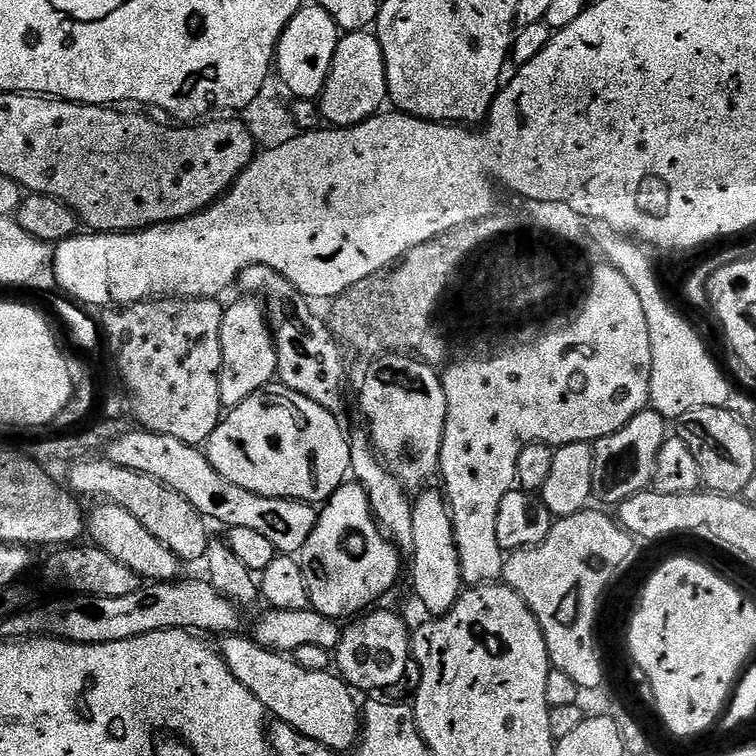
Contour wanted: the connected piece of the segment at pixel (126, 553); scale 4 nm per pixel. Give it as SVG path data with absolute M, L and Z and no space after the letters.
M107 502L97 505L86 516L86 532L89 537L92 535L91 543L95 547L110 554L110 558L122 562L122 566L130 566L130 570L134 570L148 582L167 582L181 575L180 559L166 546L162 546L162 542L158 542L158 538L154 538L154 534L150 534L150 530L146 530L146 526L142 526L142 522L134 518L134 514L130 514L130 510L122 510L122 506Z

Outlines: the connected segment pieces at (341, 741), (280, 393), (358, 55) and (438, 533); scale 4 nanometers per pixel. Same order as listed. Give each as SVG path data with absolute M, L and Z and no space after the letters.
M221 635L218 651L230 674L262 702L265 713L306 734L306 738L314 738L314 742L333 748L338 754L344 754L347 748L348 751L355 749L360 738L362 708L352 697L353 689L335 671L302 670L291 655L261 648L251 635L244 635Z
M276 382L250 394L246 402L231 409L206 438L210 466L242 490L250 490L263 497L284 497L311 504L319 504L332 495L324 508L321 507L315 528L306 540L306 546L298 553L298 559L306 578L311 607L335 620L349 619L367 611L372 602L392 589L400 576L402 559L399 548L384 535L373 518L364 488L355 482L340 486L349 469L351 444L340 423L339 417L318 406L318 402L310 402L310 398L302 398L302 394L294 394L294 390Z
M368 30L343 33L338 42L338 50L334 50L334 62L318 101L321 117L329 125L353 128L363 120L377 115L387 100L386 62L382 58L382 46L378 38Z
M424 490L415 497L412 513L414 514L414 546L410 553L412 559L412 588L420 599L422 607L429 617L444 616L452 609L460 597L462 581L458 550L454 542L452 513L448 511L448 502L443 491Z

